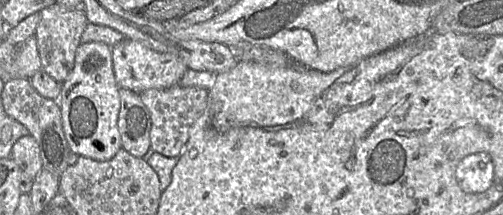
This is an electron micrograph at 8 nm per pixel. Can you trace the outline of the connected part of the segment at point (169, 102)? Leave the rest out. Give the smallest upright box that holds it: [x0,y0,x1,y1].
[140,84,209,157]

